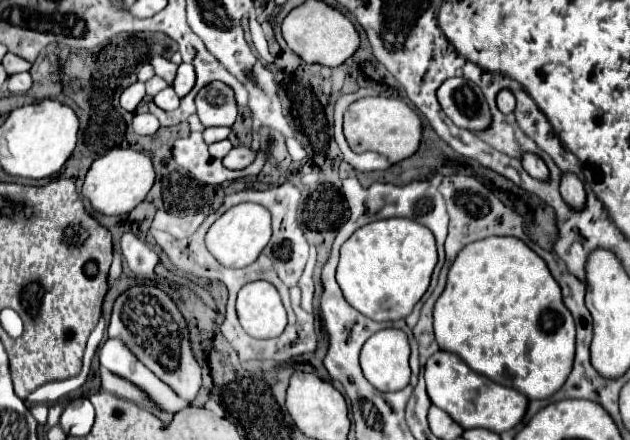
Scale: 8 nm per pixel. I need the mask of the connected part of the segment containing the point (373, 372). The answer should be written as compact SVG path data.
M397 328L375 332L361 350L361 368L365 378L381 392L395 392L409 384L409 342Z

